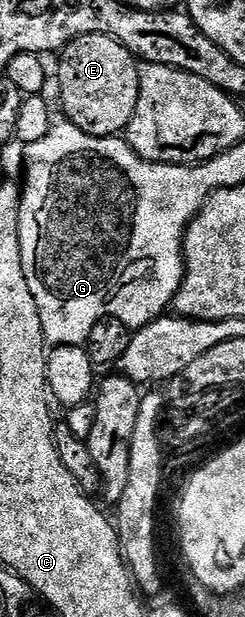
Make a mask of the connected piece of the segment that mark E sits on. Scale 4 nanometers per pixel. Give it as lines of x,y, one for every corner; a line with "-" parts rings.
106,34
79,36
59,53
60,104
67,123
91,136
119,137
134,118
140,93
141,61
122,42

